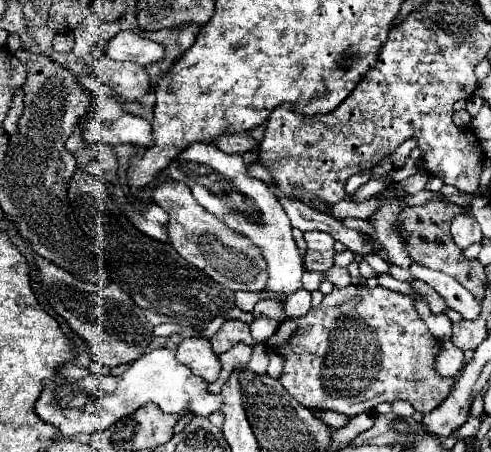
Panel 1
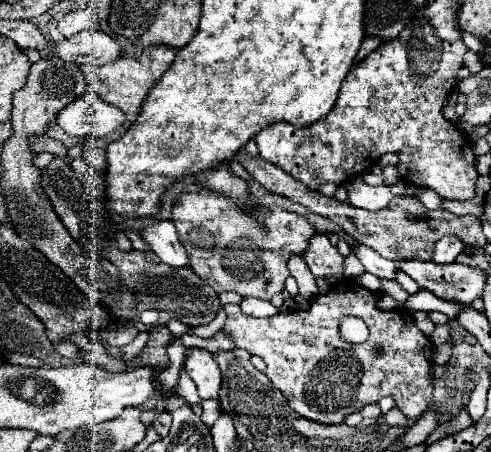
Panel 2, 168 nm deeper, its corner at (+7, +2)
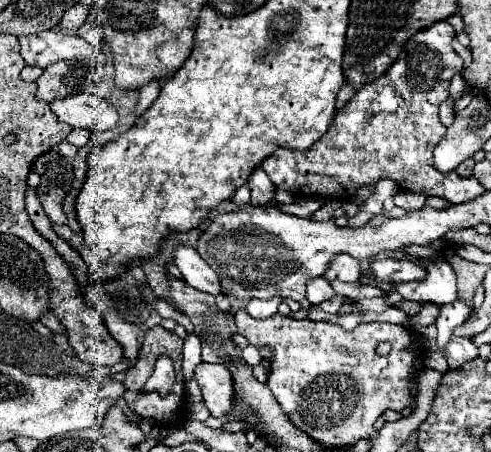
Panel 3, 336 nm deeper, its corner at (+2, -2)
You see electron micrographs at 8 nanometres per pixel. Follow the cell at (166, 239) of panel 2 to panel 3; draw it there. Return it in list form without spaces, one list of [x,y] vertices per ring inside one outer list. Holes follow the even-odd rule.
[[[177,247],[175,251],[175,265],[181,269],[185,283],[191,287],[205,291],[209,295],[221,293],[221,281],[217,273],[199,257],[199,253],[191,247]]]

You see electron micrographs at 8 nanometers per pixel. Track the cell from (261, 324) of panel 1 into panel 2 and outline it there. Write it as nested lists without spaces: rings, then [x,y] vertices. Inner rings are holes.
[[[246,297],[240,303],[240,309],[248,317],[272,317],[278,313],[278,309],[270,301],[262,301],[256,297]]]

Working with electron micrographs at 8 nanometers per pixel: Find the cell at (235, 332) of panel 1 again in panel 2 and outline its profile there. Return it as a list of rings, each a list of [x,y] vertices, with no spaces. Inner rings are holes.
[[[340,281],[338,285],[330,287],[328,293],[318,295],[310,301],[306,311],[288,311],[278,313],[266,319],[252,319],[246,317],[238,305],[226,305],[226,323],[222,327],[228,333],[236,347],[246,349],[250,355],[258,355],[266,361],[266,377],[274,383],[276,389],[288,399],[290,407],[312,421],[334,425],[342,423],[346,415],[360,411],[368,403],[376,403],[378,399],[390,395],[396,401],[396,407],[404,411],[410,421],[416,421],[432,401],[432,341],[416,327],[414,319],[408,313],[398,311],[384,311],[378,307],[376,293],[360,287],[356,281]],[[354,315],[366,321],[370,329],[370,337],[364,343],[346,343],[340,337],[340,323],[344,317]]]

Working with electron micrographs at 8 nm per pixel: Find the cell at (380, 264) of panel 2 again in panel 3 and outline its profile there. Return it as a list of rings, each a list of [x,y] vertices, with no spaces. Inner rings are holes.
[[[439,259],[437,263],[431,263],[427,267],[425,279],[409,281],[403,285],[393,285],[393,287],[395,287],[395,291],[399,291],[403,295],[403,299],[417,301],[417,303],[447,305],[457,299],[455,271],[443,259]]]

